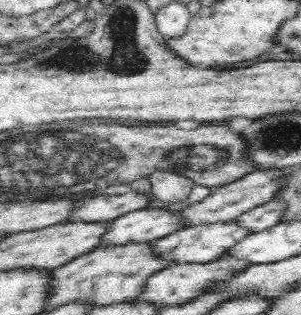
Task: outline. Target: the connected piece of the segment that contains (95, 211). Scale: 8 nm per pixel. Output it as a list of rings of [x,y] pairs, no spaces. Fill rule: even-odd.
[[[132,190],[122,195],[107,196],[99,193],[77,206],[65,221],[84,220],[85,223],[97,223],[102,220],[114,220],[126,213],[147,208],[148,203],[155,199],[152,194],[144,196]]]

